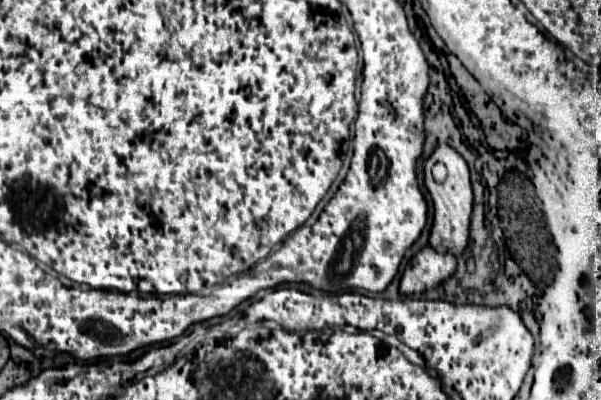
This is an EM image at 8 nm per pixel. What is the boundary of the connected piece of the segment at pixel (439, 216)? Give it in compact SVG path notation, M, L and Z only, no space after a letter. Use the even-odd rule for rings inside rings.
M446 143L436 145L432 155L424 161L424 185L430 191L432 203L434 203L434 223L430 231L430 245L442 253L460 255L468 241L468 225L470 225L470 213L472 213L472 187L470 187L470 173L464 157L452 149ZM436 161L442 161L448 169L448 177L444 183L438 183L432 177L432 167Z

